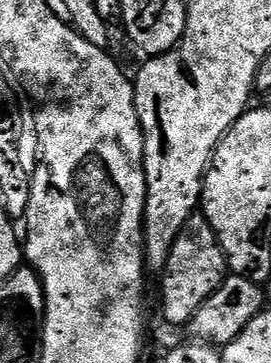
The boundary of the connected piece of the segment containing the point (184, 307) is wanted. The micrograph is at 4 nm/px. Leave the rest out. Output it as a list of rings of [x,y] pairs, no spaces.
[[[202,212],[191,215],[185,228],[181,228],[181,236],[173,244],[169,252],[167,269],[162,271],[163,278],[163,318],[171,326],[186,327],[188,322],[197,316],[197,308],[217,292],[217,288],[228,277],[227,256],[219,247],[215,229]]]

